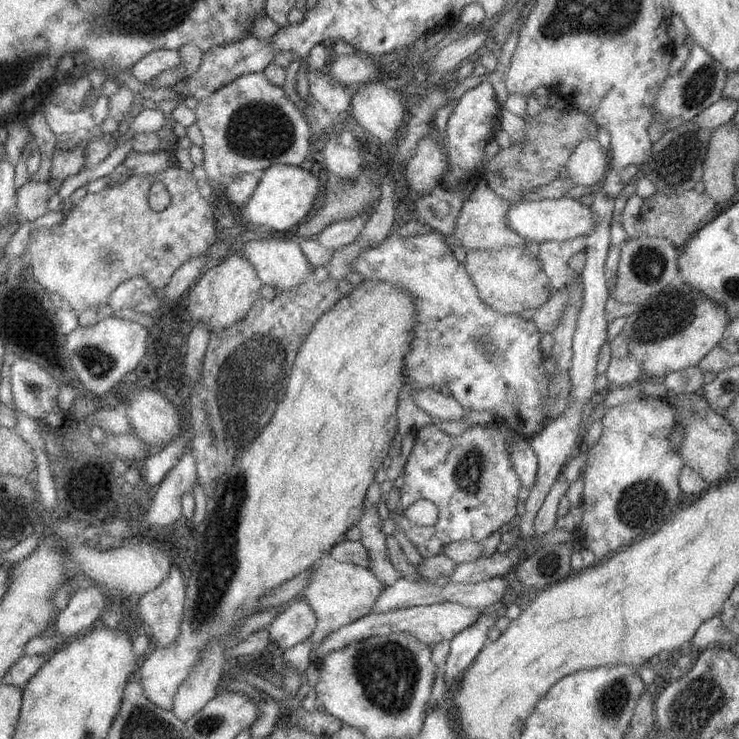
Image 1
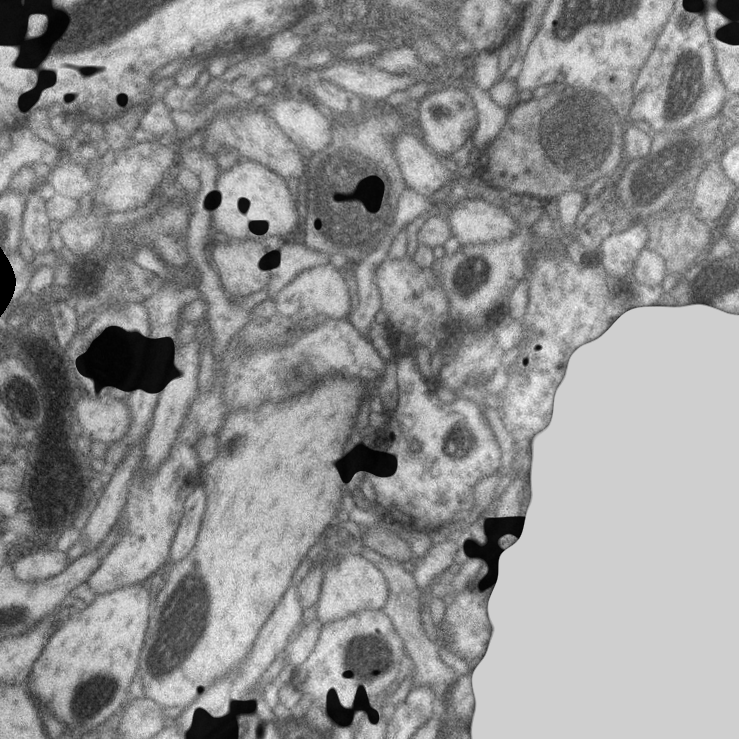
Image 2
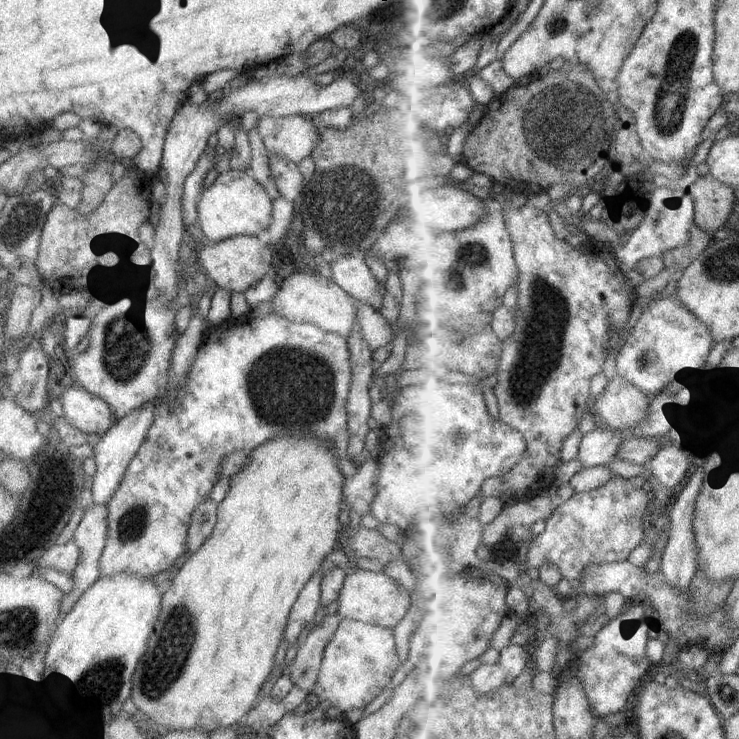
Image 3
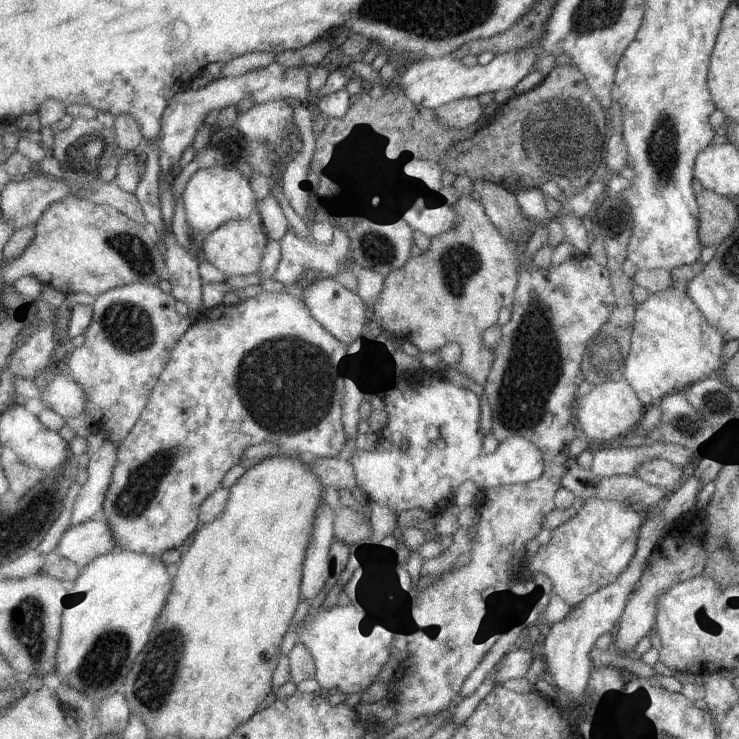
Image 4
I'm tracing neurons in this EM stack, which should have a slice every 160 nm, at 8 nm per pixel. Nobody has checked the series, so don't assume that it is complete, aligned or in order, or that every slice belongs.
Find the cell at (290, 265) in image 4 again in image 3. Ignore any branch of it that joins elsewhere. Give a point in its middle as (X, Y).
(350, 273)

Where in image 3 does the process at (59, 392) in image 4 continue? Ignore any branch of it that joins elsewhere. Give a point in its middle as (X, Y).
(91, 414)

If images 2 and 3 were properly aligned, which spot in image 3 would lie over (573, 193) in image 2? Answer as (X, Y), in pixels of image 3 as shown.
(570, 185)

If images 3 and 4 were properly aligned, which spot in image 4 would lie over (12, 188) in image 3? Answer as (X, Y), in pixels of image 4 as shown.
(12, 179)

